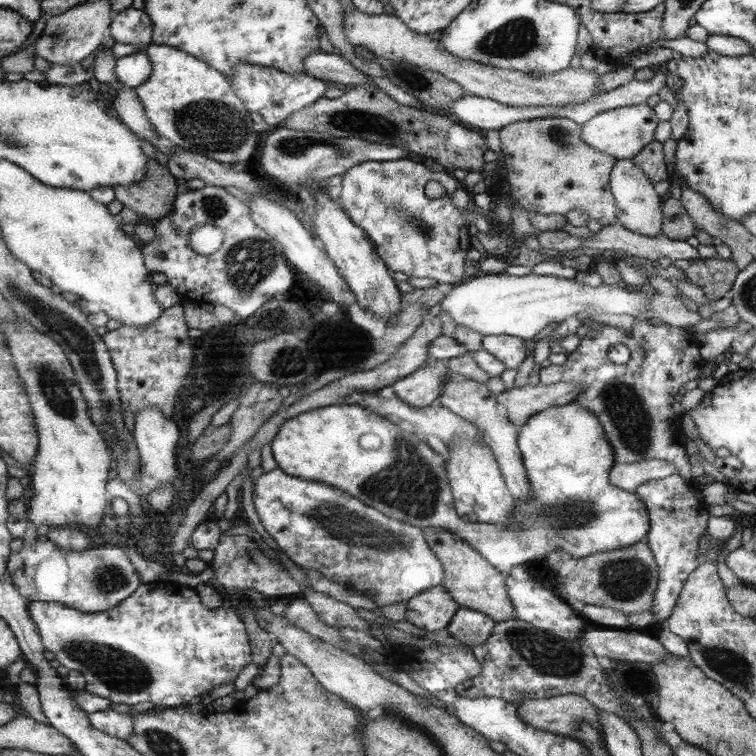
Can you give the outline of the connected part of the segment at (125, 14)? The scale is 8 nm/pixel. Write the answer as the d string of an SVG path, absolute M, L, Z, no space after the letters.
M130 7L116 14L109 33L118 43L145 48L153 42L153 21L146 11Z

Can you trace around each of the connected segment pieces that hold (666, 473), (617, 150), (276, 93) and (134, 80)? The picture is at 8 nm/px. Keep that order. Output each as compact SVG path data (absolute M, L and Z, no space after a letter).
M646 459L634 463L616 463L609 479L614 486L622 490L634 491L646 482L666 478L676 473L676 468L660 459Z
M647 103L628 105L597 114L589 121L582 123L581 133L582 138L594 149L617 159L631 159L655 140L655 130L660 121L654 109Z
M252 63L238 65L234 69L234 73L228 75L228 77L233 82L233 90L241 97L242 102L245 103L250 112L260 114L264 118L264 122L272 129L280 126L290 114L320 101L320 98L326 92L326 88L328 88L326 81L306 72L291 75L283 73L282 70L272 66L265 67Z
M139 50L130 56L117 58L114 72L122 84L135 89L149 80L150 73L153 72L153 63L145 50Z

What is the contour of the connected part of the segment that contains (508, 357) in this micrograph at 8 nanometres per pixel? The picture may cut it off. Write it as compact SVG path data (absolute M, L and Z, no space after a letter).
M484 335L483 348L507 368L518 368L526 358L527 341L510 335Z

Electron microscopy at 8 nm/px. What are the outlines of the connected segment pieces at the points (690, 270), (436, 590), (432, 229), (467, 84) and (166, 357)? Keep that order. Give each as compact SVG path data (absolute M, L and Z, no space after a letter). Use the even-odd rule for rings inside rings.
M720 257L676 260L673 265L685 273L690 283L703 288L705 296L712 301L726 297L739 274L734 261Z
M444 585L434 586L406 602L406 621L421 629L442 630L461 607Z
M410 159L370 161L342 175L342 192L336 199L358 226L369 234L378 255L394 273L432 278L440 287L456 286L466 276L464 258L471 248L471 237L464 226L462 209L448 198L458 190L456 177L430 170ZM436 180L444 186L445 196L428 198L424 186Z
M344 6L344 19L342 19L343 34L346 41L354 47L364 46L370 50L375 58L388 58L390 62L408 64L424 68L424 70L436 70L444 74L446 78L457 82L467 94L490 98L508 106L530 107L547 106L562 108L568 105L576 105L590 101L590 98L598 96L598 88L601 86L601 76L594 70L580 67L570 67L560 73L542 75L540 73L524 73L516 69L500 68L470 59L462 59L448 53L442 43L432 40L428 35L417 34L409 30L409 26L396 15L380 13L371 15L356 7Z
M180 303L168 308L157 321L154 321L154 324L142 327L123 324L120 328L102 335L118 374L122 416L125 414L125 408L130 408L136 414L154 405L162 410L168 419L174 420L170 418L174 408L174 398L182 388L188 370L192 366L192 346L188 336L190 328L184 322L184 312L184 306Z

